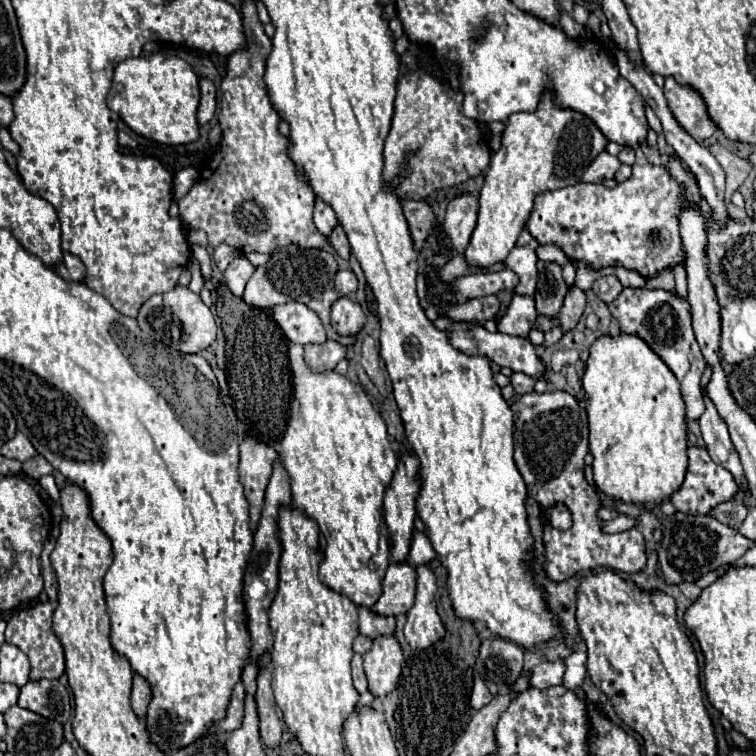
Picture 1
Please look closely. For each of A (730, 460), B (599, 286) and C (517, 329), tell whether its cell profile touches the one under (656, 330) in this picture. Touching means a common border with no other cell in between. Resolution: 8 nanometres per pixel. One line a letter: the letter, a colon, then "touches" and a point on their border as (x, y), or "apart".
A: touches (704, 406)
B: touches (617, 296)
C: apart

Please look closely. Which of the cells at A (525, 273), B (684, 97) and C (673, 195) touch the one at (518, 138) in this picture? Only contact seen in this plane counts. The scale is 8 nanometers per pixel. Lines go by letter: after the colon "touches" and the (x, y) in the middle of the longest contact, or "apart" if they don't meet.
A: touches (509, 253)
B: apart
C: touches (546, 191)

